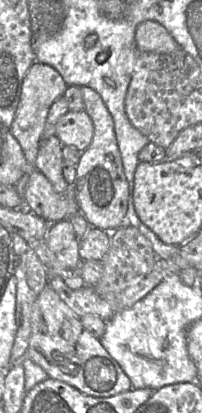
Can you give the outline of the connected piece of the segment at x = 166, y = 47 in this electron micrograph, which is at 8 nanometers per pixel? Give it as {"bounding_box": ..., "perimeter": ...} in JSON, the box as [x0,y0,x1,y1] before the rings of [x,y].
{"bounding_box":[135,21,178,53],"perimeter":[[[156,21],[141,22],[135,30],[137,50],[141,52],[171,53],[178,43],[170,33]]]}

